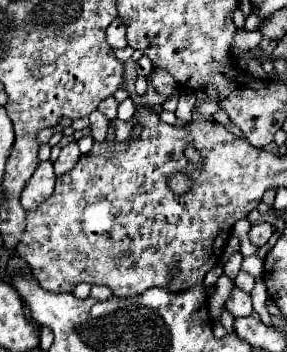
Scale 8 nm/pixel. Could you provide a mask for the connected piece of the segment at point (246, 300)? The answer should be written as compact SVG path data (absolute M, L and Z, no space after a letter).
M236 288L232 290L230 298L226 300L226 310L234 316L234 318L240 318L240 316L250 316L254 310L252 310L252 298L248 292L244 292L242 288Z

